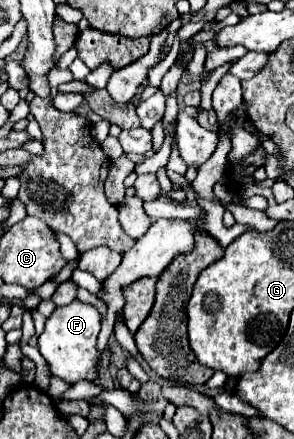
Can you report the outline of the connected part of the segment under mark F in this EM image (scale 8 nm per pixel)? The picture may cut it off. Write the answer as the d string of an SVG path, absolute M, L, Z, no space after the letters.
M74 300L72 304L58 306L52 312L52 316L46 320L44 332L38 338L40 354L48 362L52 374L66 382L96 380L98 376L98 352L96 352L98 332L100 332L100 314L92 304Z

